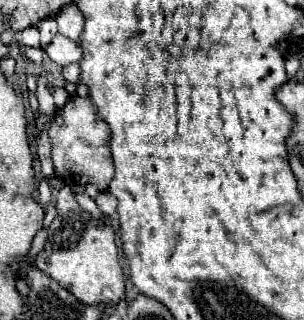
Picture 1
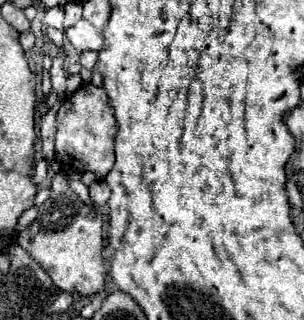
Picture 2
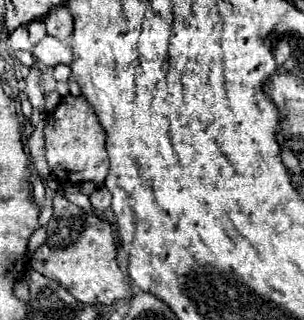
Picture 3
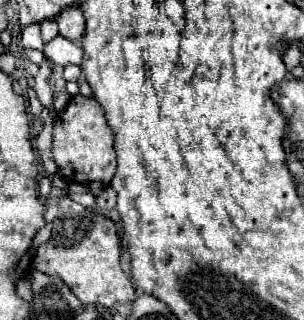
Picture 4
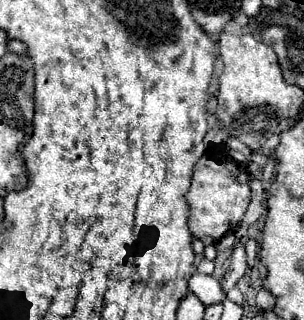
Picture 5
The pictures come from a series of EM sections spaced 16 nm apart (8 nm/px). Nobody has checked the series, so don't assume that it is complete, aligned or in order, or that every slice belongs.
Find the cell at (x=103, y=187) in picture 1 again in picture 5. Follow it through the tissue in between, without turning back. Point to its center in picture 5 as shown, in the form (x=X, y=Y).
(x=217, y=197)

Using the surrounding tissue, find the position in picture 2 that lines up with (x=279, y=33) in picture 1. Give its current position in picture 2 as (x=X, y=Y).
(x=300, y=58)

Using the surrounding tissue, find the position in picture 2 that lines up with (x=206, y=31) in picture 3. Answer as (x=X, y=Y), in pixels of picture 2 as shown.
(x=238, y=50)

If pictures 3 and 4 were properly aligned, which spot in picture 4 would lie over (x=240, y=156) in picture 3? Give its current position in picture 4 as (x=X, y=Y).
(x=247, y=162)

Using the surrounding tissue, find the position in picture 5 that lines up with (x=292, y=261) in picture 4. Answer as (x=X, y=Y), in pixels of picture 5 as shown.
(x=60, y=16)

